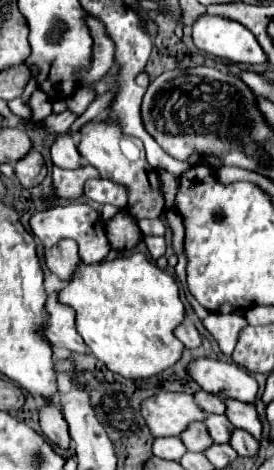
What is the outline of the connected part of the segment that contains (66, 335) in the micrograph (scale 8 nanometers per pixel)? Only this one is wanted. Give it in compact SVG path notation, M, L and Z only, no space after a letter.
M57 292L47 298L45 306L47 306L47 312L49 312L45 336L51 342L52 348L69 348L71 352L87 354L89 348L75 330L73 310L57 302Z

